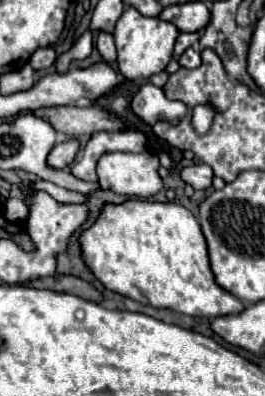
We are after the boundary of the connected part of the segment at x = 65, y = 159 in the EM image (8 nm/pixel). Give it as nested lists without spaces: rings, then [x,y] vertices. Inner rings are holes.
[[[68,139],[64,143],[58,143],[48,155],[48,165],[54,169],[66,169],[74,161],[78,149],[80,149],[78,139]]]

